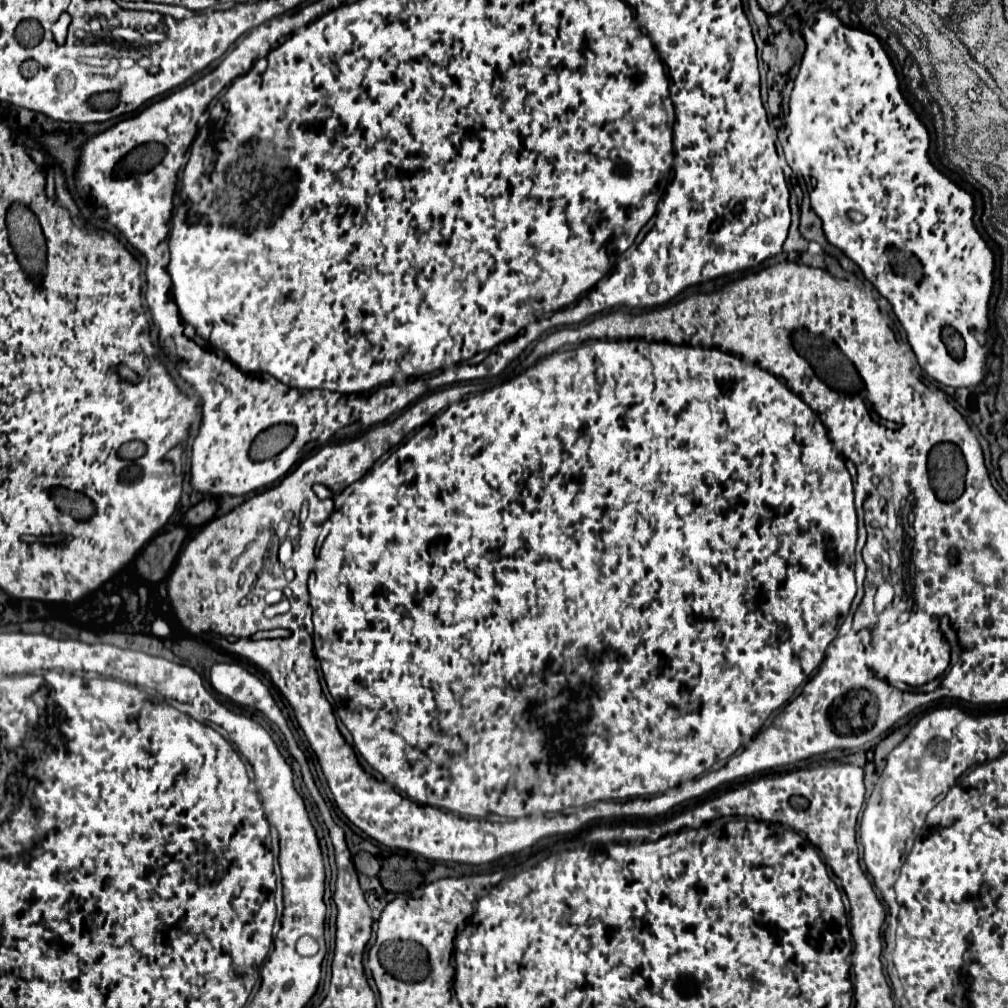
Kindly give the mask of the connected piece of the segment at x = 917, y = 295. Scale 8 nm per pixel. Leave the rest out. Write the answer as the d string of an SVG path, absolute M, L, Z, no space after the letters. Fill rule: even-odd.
M825 12L825 14L817 16L817 22L805 26L803 36L805 36L805 42L807 42L807 50L803 54L801 70L799 70L799 74L795 78L795 86L793 86L793 92L791 92L791 104L789 104L791 112L789 112L789 120L787 120L791 135L788 142L795 156L792 168L796 172L801 172L805 176L807 184L811 184L809 186L811 206L813 206L813 210L817 212L817 216L823 222L823 232L825 232L827 240L833 246L837 246L841 252L845 252L845 256L849 256L863 270L863 276L879 290L879 294L889 300L897 320L901 322L901 326L907 332L907 340L909 340L909 344L911 344L911 348L913 348L913 352L917 356L919 366L931 378L935 378L937 382L941 382L945 386L953 386L953 388L975 386L985 378L987 348L977 342L975 332L985 330L987 324L989 324L989 320L987 320L987 300L989 300L991 288L993 288L993 252L987 248L987 244L981 240L981 236L977 234L977 230L973 226L973 198L971 198L969 192L955 186L947 176L943 176L937 168L931 166L931 162L927 158L929 134L927 134L925 126L919 122L919 118L913 114L911 106L905 102L905 98L903 98L903 94L899 90L899 80L897 80L895 68L893 68L887 52L883 50L883 46L879 44L879 40L873 34L861 32L861 30L855 30L855 28L847 28L847 26L843 26L839 22L839 18L833 12ZM943 328L951 328L963 338L963 342L965 342L965 356L963 358L953 358L951 356L951 352L945 346Z

